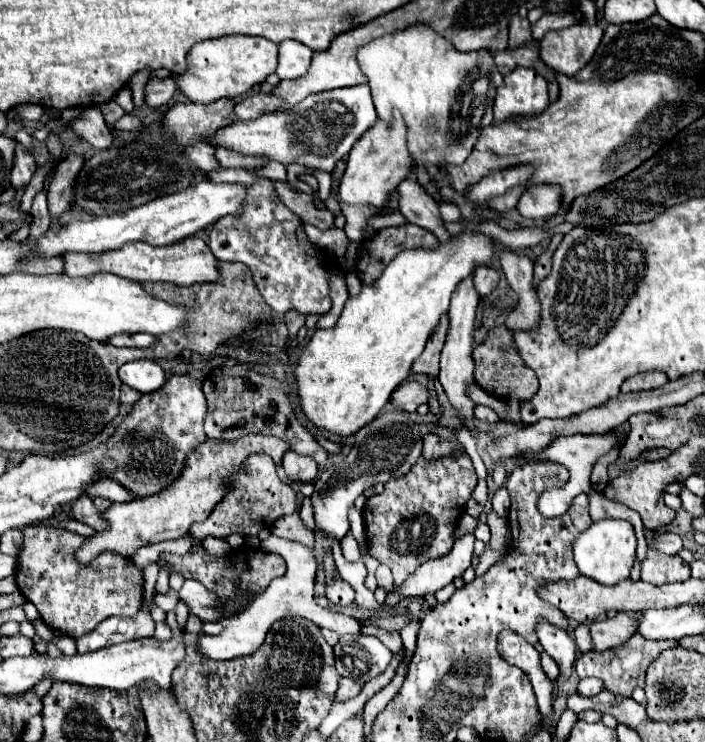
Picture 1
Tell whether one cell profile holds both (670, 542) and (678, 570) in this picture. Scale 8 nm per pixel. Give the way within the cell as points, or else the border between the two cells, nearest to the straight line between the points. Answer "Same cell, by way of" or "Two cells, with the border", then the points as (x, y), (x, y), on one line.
Two cells, with the border (649, 548), (654, 548), (655, 550), (657, 550), (657, 552), (665, 553), (667, 556), (678, 554)

